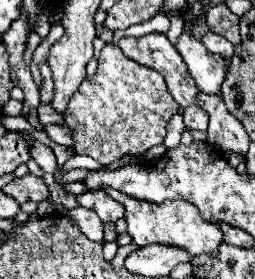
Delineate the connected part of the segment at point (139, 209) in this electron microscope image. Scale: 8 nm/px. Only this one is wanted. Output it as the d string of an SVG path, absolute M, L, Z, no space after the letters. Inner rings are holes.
M107 190L109 196L113 196L117 202L125 206L125 220L127 220L127 232L133 238L137 246L147 246L147 244L165 244L165 246L175 246L175 248L185 248L191 256L199 254L211 254L217 256L219 244L223 242L223 232L217 224L211 224L201 218L199 210L193 204L185 204L183 200L175 202L163 202L163 204L151 204L143 200L135 200L131 196L125 196L123 192L117 190Z

